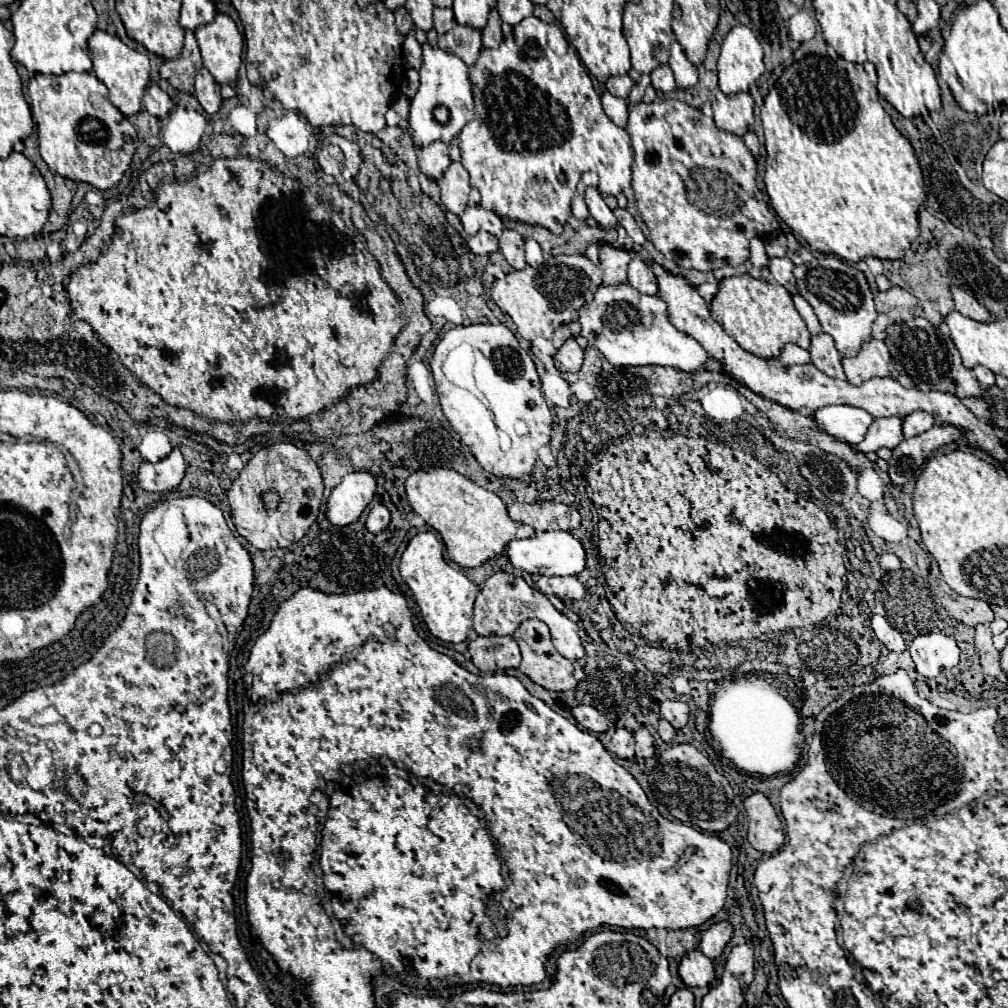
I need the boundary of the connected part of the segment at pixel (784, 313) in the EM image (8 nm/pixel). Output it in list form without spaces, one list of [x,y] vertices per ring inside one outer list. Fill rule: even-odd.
[[[751,274],[729,276],[719,282],[719,290],[709,304],[711,316],[723,326],[723,330],[747,352],[759,358],[777,358],[781,348],[787,342],[793,342],[801,348],[809,348],[809,332],[795,310],[793,298],[789,292],[779,284],[769,284],[765,280],[751,278]]]

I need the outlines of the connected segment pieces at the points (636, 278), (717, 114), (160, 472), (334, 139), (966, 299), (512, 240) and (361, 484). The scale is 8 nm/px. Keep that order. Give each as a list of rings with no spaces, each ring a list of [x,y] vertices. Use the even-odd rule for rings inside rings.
[[[641,258],[631,260],[629,264],[629,280],[627,280],[635,290],[643,292],[643,294],[657,294],[657,278],[651,270],[651,266],[647,262],[643,262]]]
[[[721,90],[713,92],[713,120],[719,130],[743,136],[753,130],[753,98],[749,94],[727,96]]]
[[[173,448],[173,452],[163,458],[161,462],[143,462],[137,474],[139,486],[147,492],[164,493],[171,491],[183,480],[183,456],[179,448]]]
[[[337,134],[329,136],[323,144],[335,144],[335,146],[339,146],[343,150],[343,154],[345,154],[345,166],[341,170],[341,176],[345,180],[351,180],[359,172],[359,166],[363,162],[363,156],[361,156],[359,146],[355,142],[351,142],[351,140],[343,138],[343,136],[337,136]]]
[[[951,288],[951,294],[953,294],[953,302],[955,302],[955,310],[961,312],[963,316],[967,318],[973,318],[977,322],[989,322],[991,320],[991,312],[981,306],[973,296],[965,294],[963,290],[959,288]]]
[[[505,228],[499,238],[499,250],[515,270],[523,270],[527,266],[523,244],[525,244],[525,240],[521,238],[521,234],[515,230],[509,230],[509,228]]]
[[[351,472],[333,488],[325,504],[325,518],[335,526],[349,526],[359,520],[375,496],[375,476],[369,472]]]

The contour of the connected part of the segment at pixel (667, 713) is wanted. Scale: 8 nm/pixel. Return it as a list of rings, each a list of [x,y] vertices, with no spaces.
[[[661,702],[661,718],[667,720],[675,730],[683,728],[689,722],[689,706],[685,702]]]

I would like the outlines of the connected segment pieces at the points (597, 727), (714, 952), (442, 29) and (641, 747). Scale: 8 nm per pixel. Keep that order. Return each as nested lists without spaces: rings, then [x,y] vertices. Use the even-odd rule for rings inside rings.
[[[575,706],[573,708],[573,716],[575,716],[575,720],[577,720],[577,724],[581,724],[583,728],[587,728],[587,730],[591,730],[591,732],[607,732],[607,728],[609,728],[609,720],[599,712],[599,710],[595,710],[593,706]]]
[[[725,920],[725,922],[717,922],[717,924],[713,924],[709,930],[705,930],[705,934],[703,934],[703,938],[701,938],[701,944],[699,944],[699,950],[701,950],[707,958],[715,960],[715,958],[721,956],[725,944],[731,940],[731,936],[733,936],[733,926],[731,926],[731,922],[727,922],[727,920]]]
[[[435,8],[433,20],[435,20],[437,34],[445,34],[447,30],[451,30],[455,26],[455,16],[453,16],[451,8]]]
[[[649,730],[635,732],[635,756],[637,758],[651,758],[651,756],[655,756],[653,736],[649,734]]]

